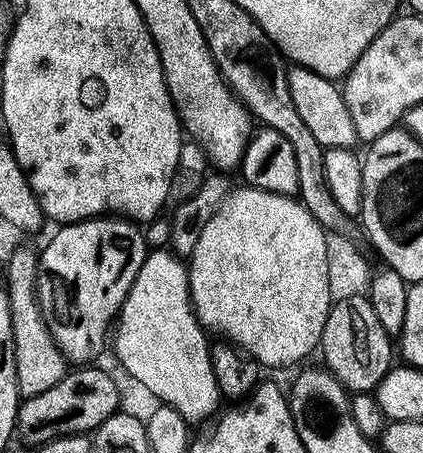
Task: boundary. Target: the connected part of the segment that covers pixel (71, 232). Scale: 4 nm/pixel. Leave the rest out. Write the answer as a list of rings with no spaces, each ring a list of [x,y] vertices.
[[[114,214],[101,215],[94,219],[83,219],[77,223],[63,224],[52,235],[52,240],[44,247],[44,252],[41,250],[38,255],[38,266],[36,269],[36,300],[40,306],[42,317],[46,321],[46,329],[50,333],[50,337],[56,342],[56,348],[63,353],[65,360],[72,365],[84,365],[95,355],[100,355],[106,351],[106,344],[110,339],[110,328],[115,324],[116,317],[119,315],[122,305],[126,301],[126,297],[130,293],[130,289],[134,285],[134,277],[138,277],[138,269],[142,269],[144,259],[150,253],[150,246],[144,240],[144,235],[140,232],[141,224],[127,217],[121,217]]]

